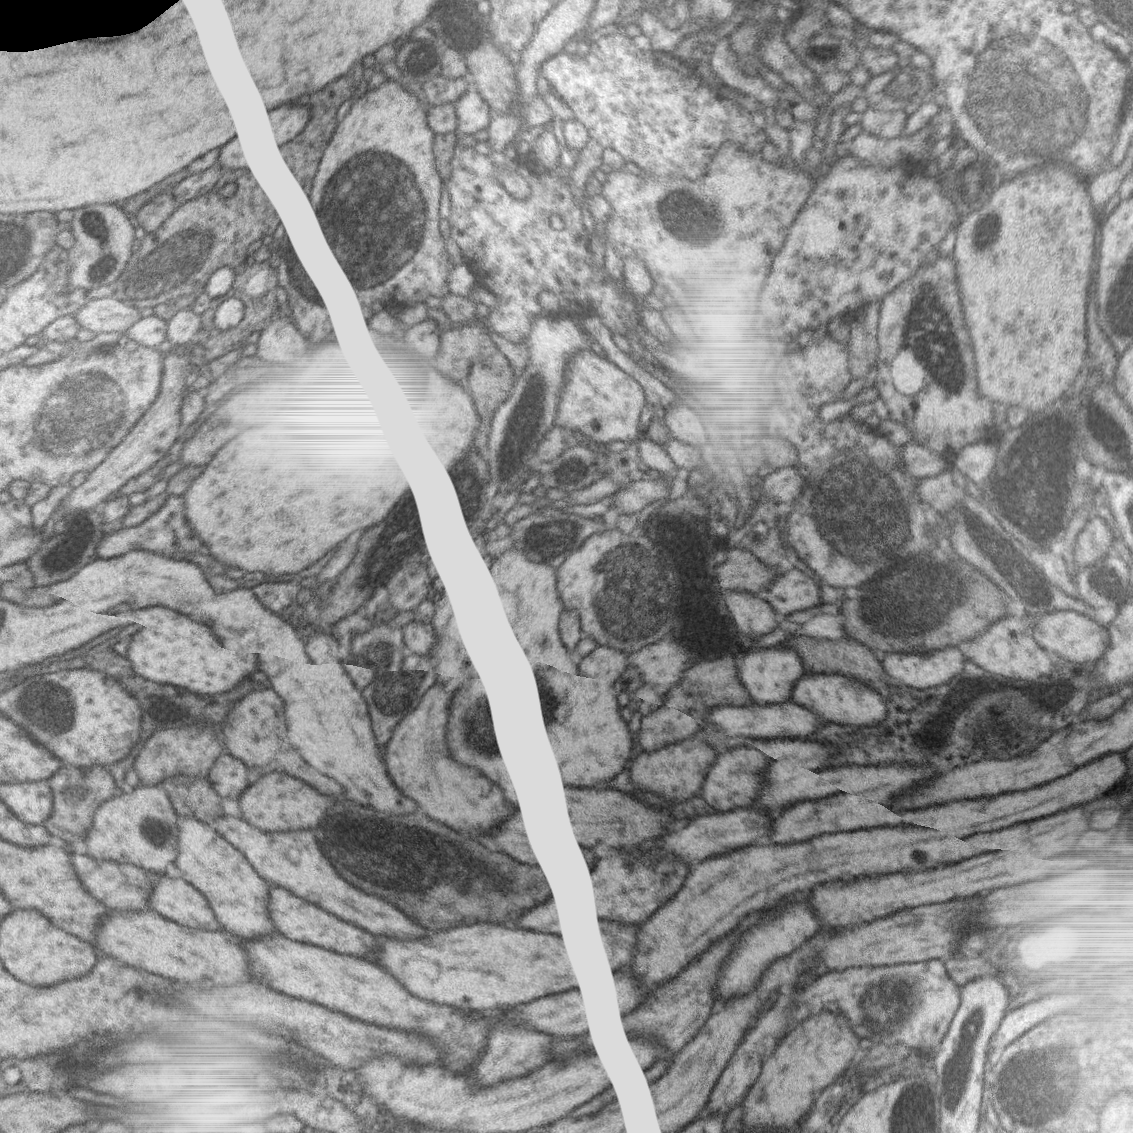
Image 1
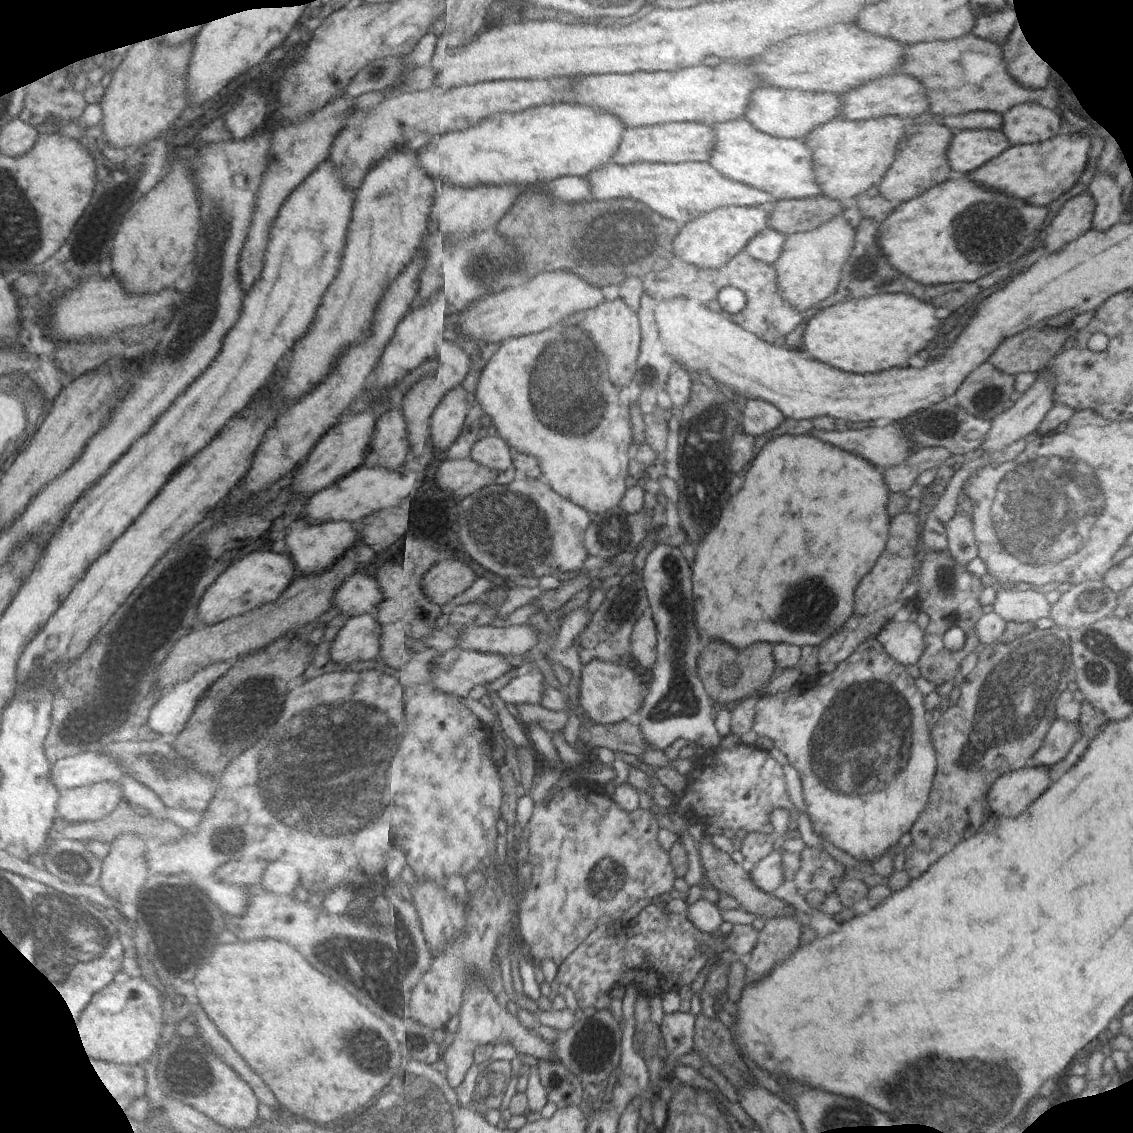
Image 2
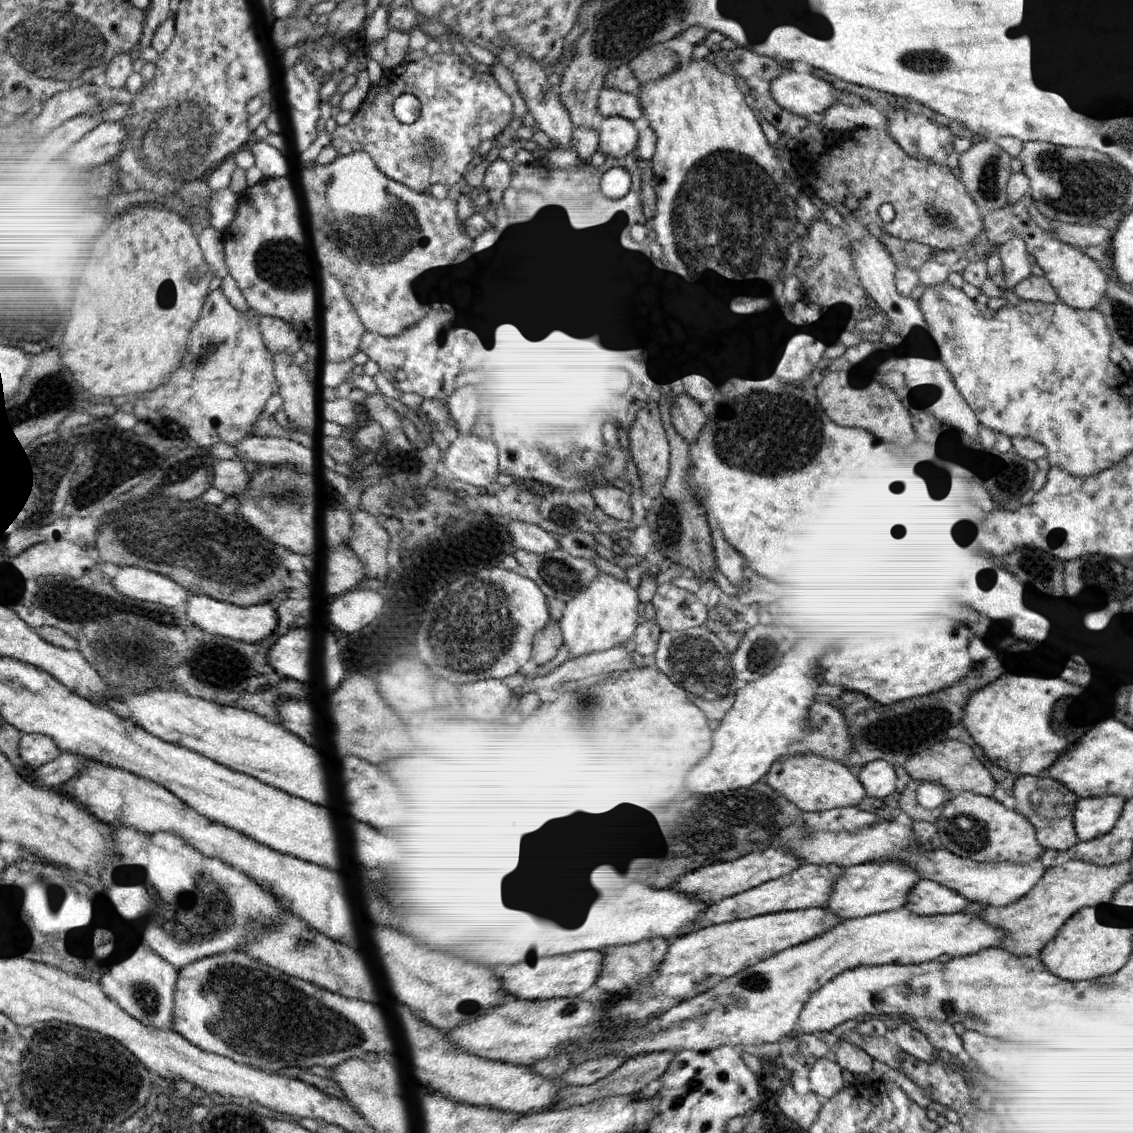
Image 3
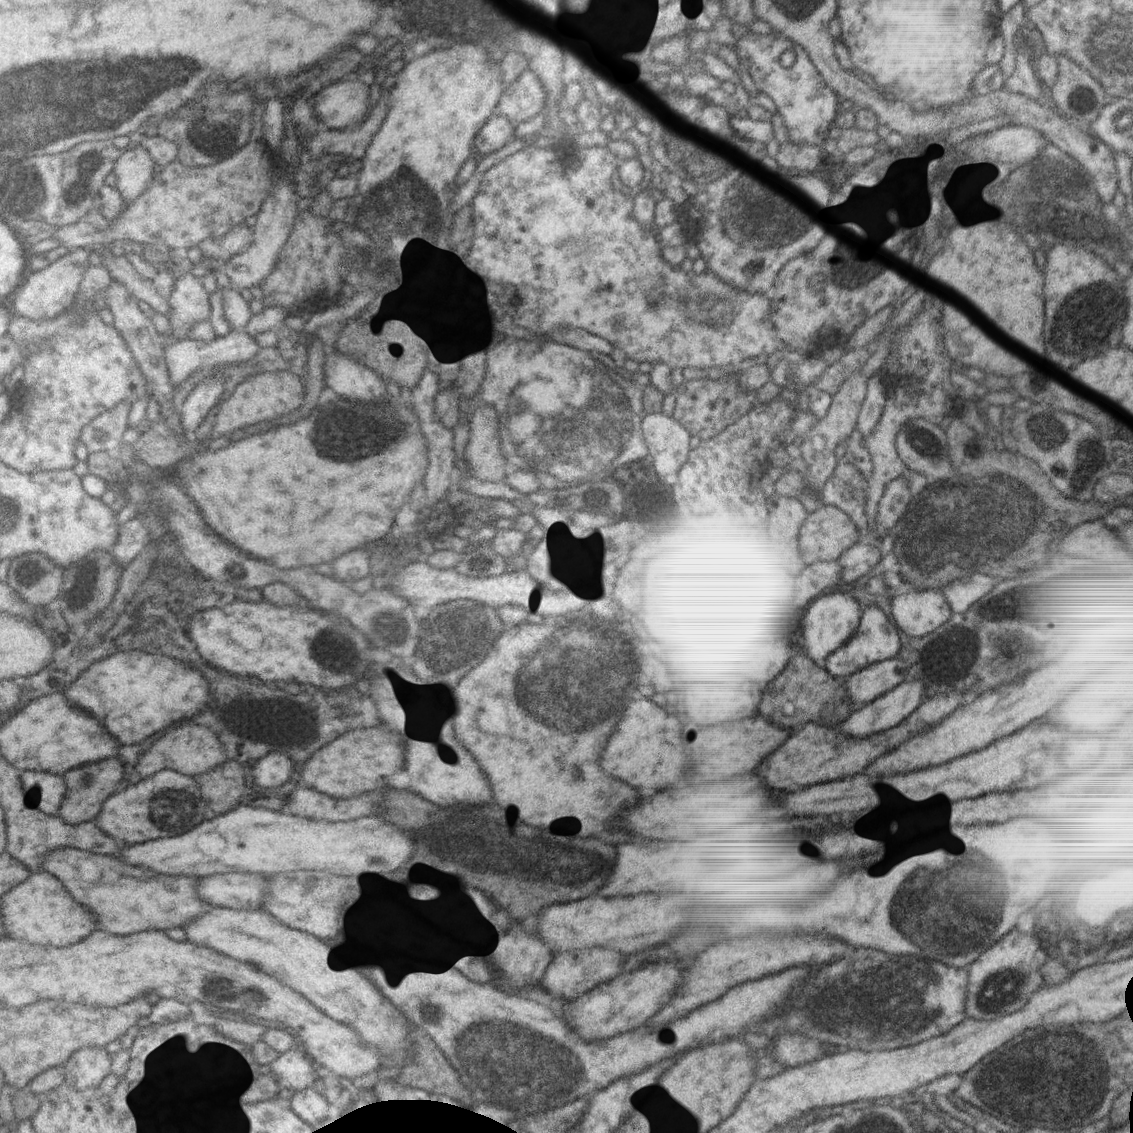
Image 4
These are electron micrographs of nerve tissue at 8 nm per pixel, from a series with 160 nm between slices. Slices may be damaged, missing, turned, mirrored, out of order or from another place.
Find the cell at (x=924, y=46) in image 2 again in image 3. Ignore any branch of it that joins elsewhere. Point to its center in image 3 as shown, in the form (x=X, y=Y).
(x=1029, y=923)

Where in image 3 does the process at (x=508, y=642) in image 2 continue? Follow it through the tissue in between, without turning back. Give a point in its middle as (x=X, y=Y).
(x=528, y=537)

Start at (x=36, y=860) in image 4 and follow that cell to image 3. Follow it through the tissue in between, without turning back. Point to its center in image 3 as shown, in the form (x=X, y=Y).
(x=1113, y=847)

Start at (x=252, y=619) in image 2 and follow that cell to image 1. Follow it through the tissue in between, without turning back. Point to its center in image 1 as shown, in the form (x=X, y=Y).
(x=851, y=659)

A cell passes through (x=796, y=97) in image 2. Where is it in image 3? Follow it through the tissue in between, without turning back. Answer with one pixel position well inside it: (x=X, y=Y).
(x=927, y=898)

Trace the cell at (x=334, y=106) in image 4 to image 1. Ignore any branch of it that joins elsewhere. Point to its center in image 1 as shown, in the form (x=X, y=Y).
(x=278, y=128)

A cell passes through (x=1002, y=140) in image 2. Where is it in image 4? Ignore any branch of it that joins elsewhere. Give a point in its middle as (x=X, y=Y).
(x=48, y=791)

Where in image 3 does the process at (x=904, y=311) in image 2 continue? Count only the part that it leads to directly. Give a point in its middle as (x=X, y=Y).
(x=908, y=658)

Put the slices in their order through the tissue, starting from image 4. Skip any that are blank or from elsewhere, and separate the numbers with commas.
4, 3, 1, 2

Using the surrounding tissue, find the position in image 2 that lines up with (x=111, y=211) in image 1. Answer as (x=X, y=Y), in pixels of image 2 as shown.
(x=1114, y=710)

